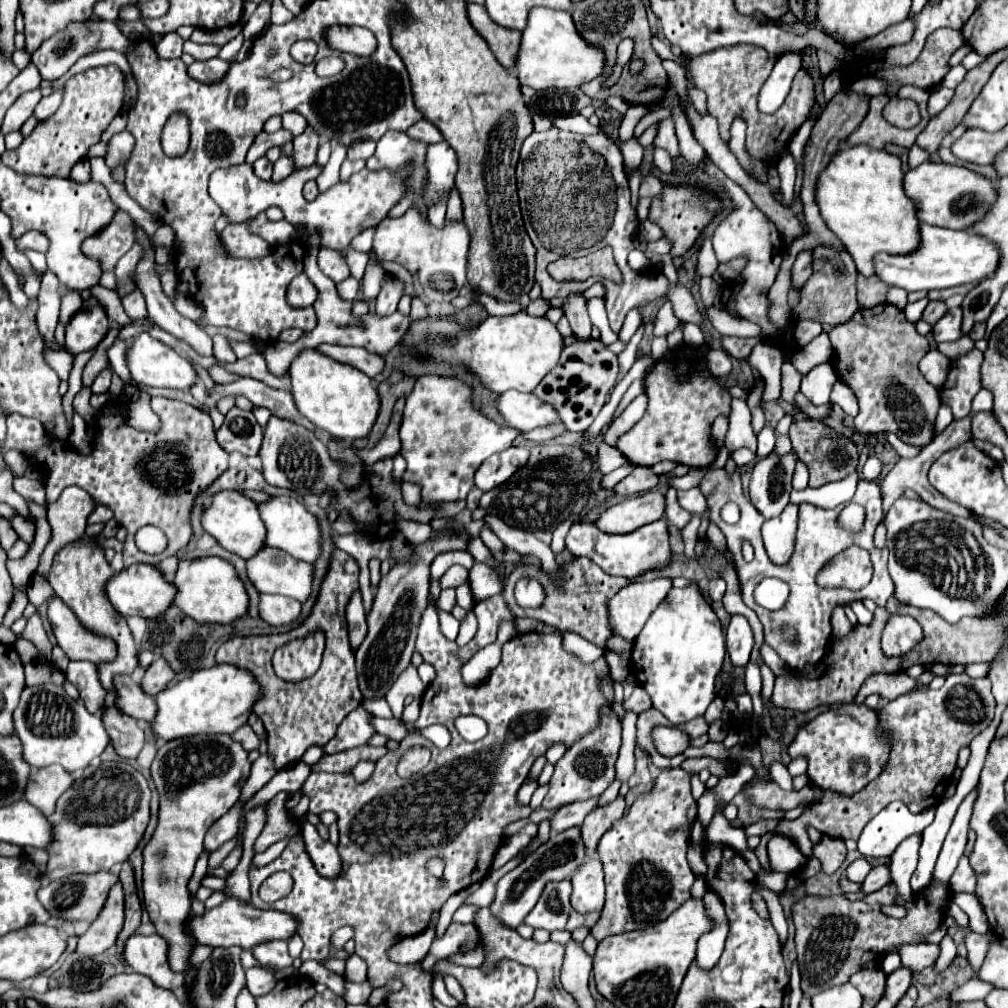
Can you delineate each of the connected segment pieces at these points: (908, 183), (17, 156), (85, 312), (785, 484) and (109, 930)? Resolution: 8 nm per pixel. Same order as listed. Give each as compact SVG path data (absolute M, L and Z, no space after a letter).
M926 161L918 165L904 175L902 185L906 197L916 207L918 221L928 225L948 227L948 229L966 229L968 225L978 221L978 217L982 217L982 213L986 213L986 209L994 201L994 185L986 177L972 173L964 167L946 165L946 163Z
M116 65L92 67L76 73L64 83L64 99L60 109L48 119L36 125L30 137L13 150L5 150L2 162L20 173L42 173L70 177L72 167L88 157L88 149L100 143L102 133L110 121L120 113L124 105L124 75Z
M96 307L80 309L68 323L66 323L66 351L78 355L82 351L96 349L98 343L106 337L110 329L106 311Z
M770 453L754 465L750 501L766 519L776 517L788 505L796 459L796 453L788 453L786 457L774 457Z
M118 881L112 885L98 919L78 939L76 951L80 955L104 953L116 943L116 937L122 931L122 923L124 923L124 893L122 893L122 883Z

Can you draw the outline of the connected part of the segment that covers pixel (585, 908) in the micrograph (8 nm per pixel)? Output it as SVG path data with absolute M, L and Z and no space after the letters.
M588 859L584 865L570 877L572 909L578 913L598 911L604 905L604 877L602 863L598 859Z

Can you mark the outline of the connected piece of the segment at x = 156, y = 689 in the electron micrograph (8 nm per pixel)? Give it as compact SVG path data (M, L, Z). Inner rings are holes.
M162 657L154 659L152 665L144 671L144 677L140 681L142 689L148 693L148 695L158 695L162 689L166 689L166 685L172 681L174 677L174 671L170 669L170 665L166 665L166 661L162 661Z

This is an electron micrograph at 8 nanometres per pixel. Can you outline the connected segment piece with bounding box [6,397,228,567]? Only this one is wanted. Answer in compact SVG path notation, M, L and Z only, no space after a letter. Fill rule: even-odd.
M152 397L152 409L162 419L162 429L156 435L140 433L140 431L132 429L124 421L124 417L120 415L120 405L112 405L108 409L102 409L98 415L100 429L98 429L98 437L94 441L92 455L80 455L78 451L74 451L72 447L68 447L62 441L50 441L44 425L36 419L20 417L18 413L12 413L8 417L6 449L18 449L24 455L34 457L38 461L38 465L46 471L48 503L56 501L58 495L62 493L62 489L66 489L70 485L78 485L78 487L86 489L96 503L106 505L114 511L114 519L128 531L126 549L124 549L124 565L126 567L132 563L158 563L170 555L176 555L178 549L186 547L186 543L192 537L190 507L192 507L194 497L204 487L208 487L214 479L218 479L218 475L222 475L228 469L228 453L218 445L216 435L214 435L214 427L212 427L212 419L206 411L202 411L190 403L172 401L166 397ZM144 525L156 525L166 533L168 547L162 553L146 555L146 553L136 549L134 535L136 535L136 529L140 529Z

